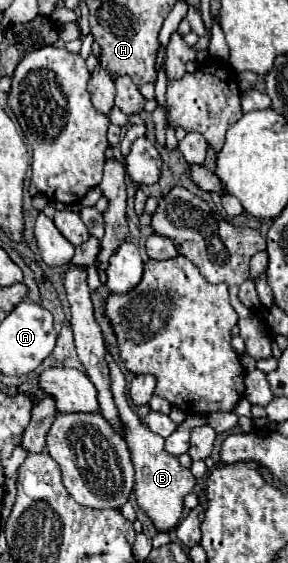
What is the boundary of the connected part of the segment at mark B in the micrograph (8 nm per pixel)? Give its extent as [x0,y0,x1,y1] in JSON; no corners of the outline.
[105,350,195,532]

